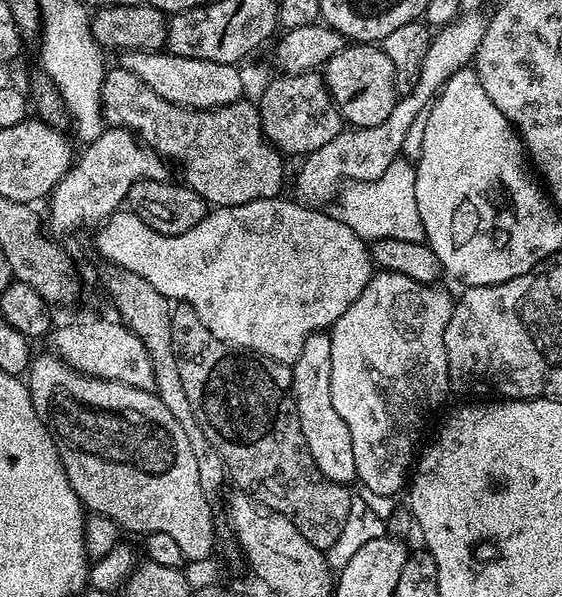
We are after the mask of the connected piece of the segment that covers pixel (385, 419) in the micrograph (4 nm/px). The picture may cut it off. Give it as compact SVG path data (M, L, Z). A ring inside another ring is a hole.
M379 271L371 278L371 282L365 287L365 291L361 291L361 295L356 299L350 307L345 311L345 315L341 315L341 319L337 319L337 323L331 326L329 330L329 336L331 339L331 362L333 363L333 371L329 371L329 391L333 391L333 407L337 410L337 415L341 415L341 419L345 419L345 427L349 427L349 439L353 439L353 459L355 460L355 475L358 484L363 484L365 488L371 493L376 493L379 497L391 497L399 488L406 486L409 481L409 470L413 465L413 458L416 456L415 444L419 441L419 432L423 429L423 424L427 421L427 416L446 399L447 393L449 394L449 386L451 380L449 379L449 363L447 362L447 356L445 355L445 327L449 327L449 319L451 318L451 310L453 308L453 297L450 297L445 290L442 289L442 284L432 283L425 285L417 279L409 279L409 275L403 275L401 273L389 273L386 271Z

